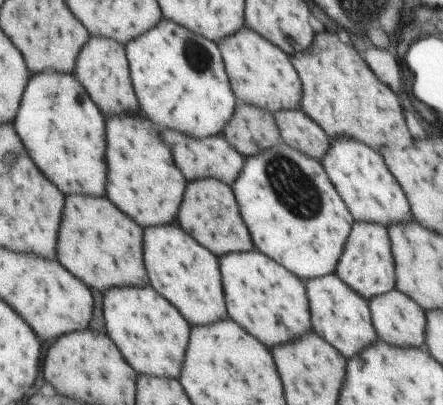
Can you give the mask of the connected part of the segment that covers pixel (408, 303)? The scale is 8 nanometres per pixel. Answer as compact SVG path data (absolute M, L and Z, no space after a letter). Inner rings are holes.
M395 288L369 302L377 336L388 344L424 346L424 312L404 292Z

